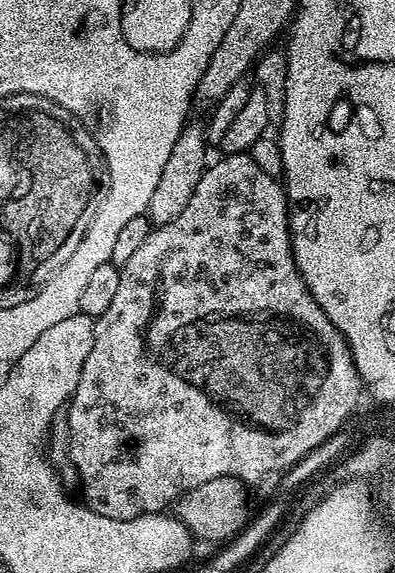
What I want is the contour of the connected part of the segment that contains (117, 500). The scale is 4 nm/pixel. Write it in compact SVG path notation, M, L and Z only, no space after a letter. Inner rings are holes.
M250 153L241 155L223 154L221 158L222 160L219 163L211 162L207 166L206 171L200 177L200 185L196 185L196 193L192 193L192 198L188 201L188 205L184 205L180 217L176 217L176 221L168 221L155 226L144 241L144 245L140 245L140 249L136 249L136 253L132 253L132 257L128 257L128 261L120 269L120 285L116 289L112 305L108 305L108 309L104 309L104 313L94 319L92 353L88 353L88 361L84 361L84 369L80 373L80 381L76 385L74 394L70 397L65 417L66 424L70 430L68 454L78 470L80 495L83 495L81 498L84 500L85 506L89 507L91 511L100 513L100 517L112 517L120 521L128 521L141 515L165 512L173 504L174 500L181 497L185 491L196 489L196 485L204 485L204 481L212 481L212 477L236 477L242 483L253 485L253 483L260 482L261 479L268 478L274 470L278 470L278 473L285 472L301 462L310 451L316 450L320 444L326 440L333 440L335 435L343 429L346 423L344 422L345 419L353 413L354 406L358 403L358 394L363 394L364 384L358 378L358 370L354 364L354 358L350 356L350 347L346 344L345 337L339 333L336 325L332 325L332 321L324 313L324 309L320 309L316 305L316 301L310 296L310 291L294 263L294 250L290 244L290 208L286 202L283 184L277 178L264 173L264 170L256 165L256 161Z

